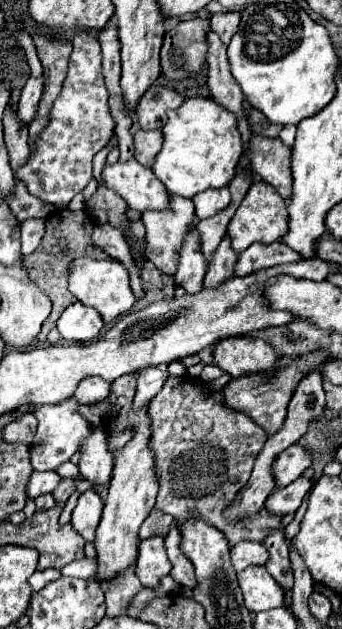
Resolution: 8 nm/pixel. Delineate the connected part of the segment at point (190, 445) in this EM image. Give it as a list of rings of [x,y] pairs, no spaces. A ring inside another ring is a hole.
[[[169,376],[161,392],[149,404],[149,418],[149,448],[155,454],[155,476],[159,480],[159,494],[155,504],[157,510],[171,514],[177,522],[187,522],[191,518],[205,520],[211,526],[217,526],[227,536],[231,546],[241,540],[261,542],[269,530],[283,528],[281,518],[269,514],[265,508],[241,522],[227,522],[223,518],[225,506],[249,480],[255,456],[267,442],[267,434],[249,416],[225,408],[219,390],[197,384],[197,380],[189,376]],[[181,428],[211,430],[201,440],[185,440],[181,436]]]

